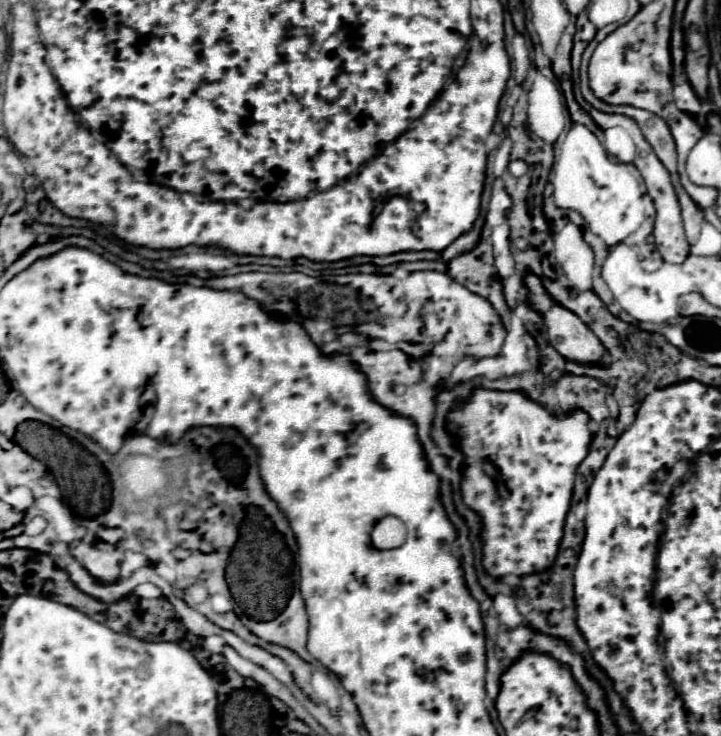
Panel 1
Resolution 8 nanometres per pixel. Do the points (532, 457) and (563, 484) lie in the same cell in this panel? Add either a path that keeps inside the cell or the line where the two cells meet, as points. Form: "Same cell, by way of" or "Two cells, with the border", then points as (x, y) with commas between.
Same cell, by way of (546, 471)

